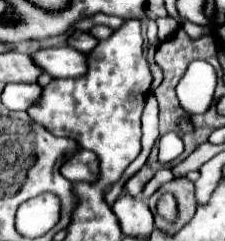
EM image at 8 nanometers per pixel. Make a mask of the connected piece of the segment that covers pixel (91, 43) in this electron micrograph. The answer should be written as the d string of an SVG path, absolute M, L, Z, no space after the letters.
M76 31L70 39L68 39L68 45L76 47L78 51L84 51L84 53L90 53L96 45L98 45L98 39L90 35L90 31Z

